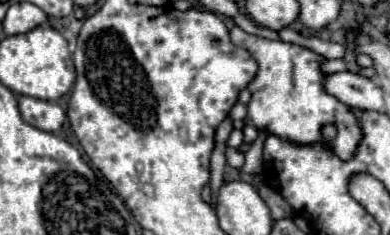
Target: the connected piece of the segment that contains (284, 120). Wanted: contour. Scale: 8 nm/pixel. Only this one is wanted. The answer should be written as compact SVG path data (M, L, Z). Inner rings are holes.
M239 26L231 28L231 42L245 48L259 66L255 80L249 84L251 102L247 104L245 124L255 126L257 130L275 132L285 140L295 144L313 144L319 140L319 132L323 124L335 124L339 134L335 138L335 152L349 160L355 154L355 144L359 144L359 124L355 124L355 116L351 116L351 108L335 100L323 90L323 72L319 64L323 58L307 48L287 44L281 40L263 40L259 36L243 32Z

